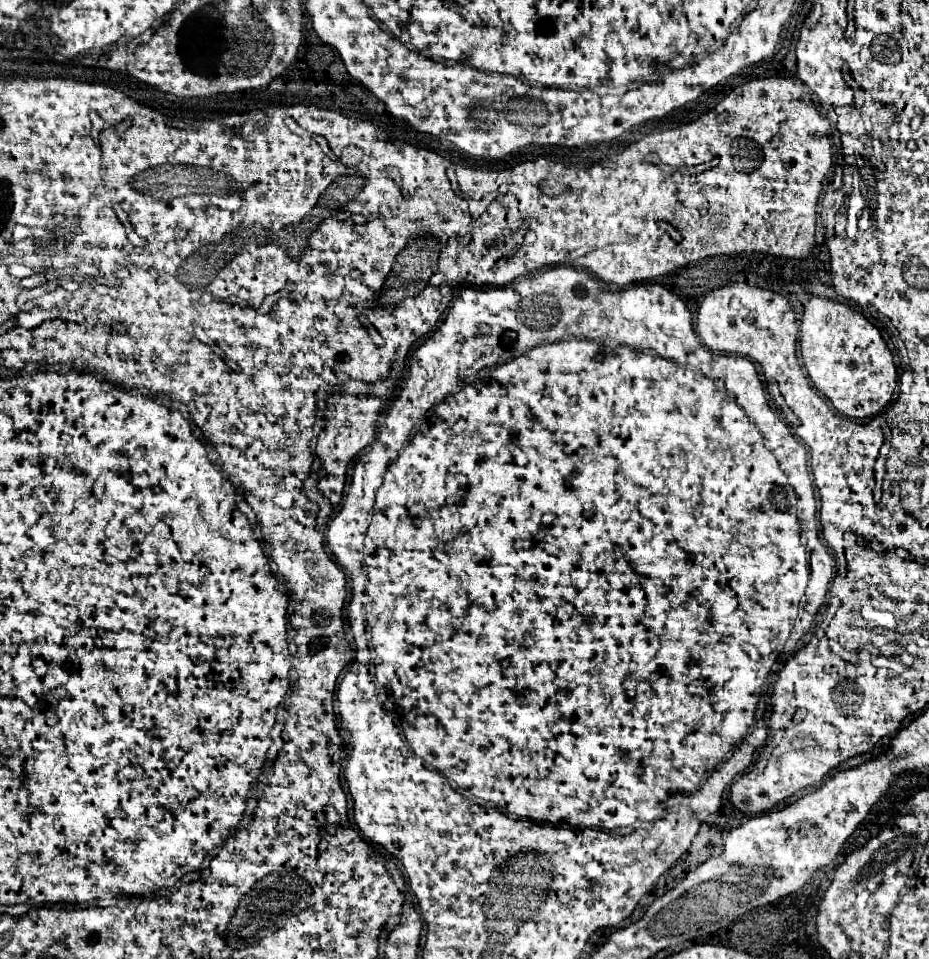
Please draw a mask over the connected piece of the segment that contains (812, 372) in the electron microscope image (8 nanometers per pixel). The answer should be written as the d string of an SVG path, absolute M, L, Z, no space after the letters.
M811 297L803 309L799 331L803 365L815 389L819 389L841 415L865 419L881 413L889 405L897 385L893 355L879 329L859 311L827 297Z

